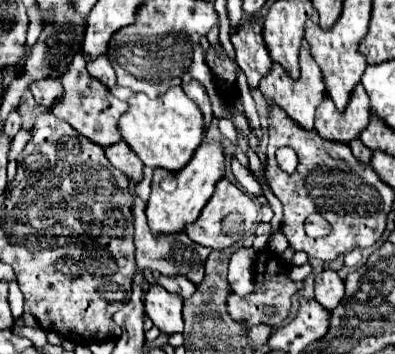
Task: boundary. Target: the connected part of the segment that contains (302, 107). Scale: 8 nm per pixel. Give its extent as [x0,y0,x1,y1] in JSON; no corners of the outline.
[259,39,325,129]

